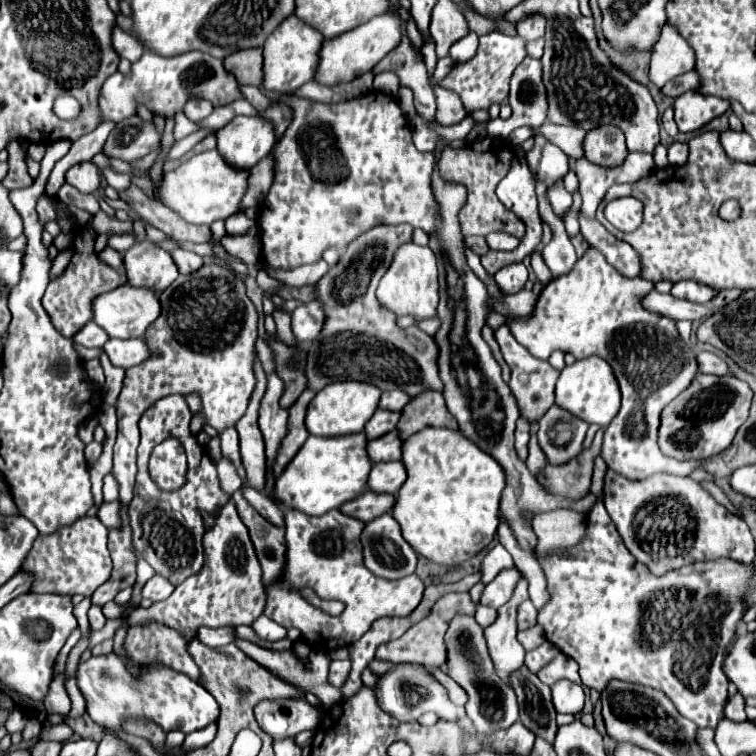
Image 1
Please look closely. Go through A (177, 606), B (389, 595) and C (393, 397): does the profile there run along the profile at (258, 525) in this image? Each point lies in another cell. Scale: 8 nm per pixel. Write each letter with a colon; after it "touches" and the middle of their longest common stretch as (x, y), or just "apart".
A: touches (256, 556)
B: touches (285, 559)
C: apart

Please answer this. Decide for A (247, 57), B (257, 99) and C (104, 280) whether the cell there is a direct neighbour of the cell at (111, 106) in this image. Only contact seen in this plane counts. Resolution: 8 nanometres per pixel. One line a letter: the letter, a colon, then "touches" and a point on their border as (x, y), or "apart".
A: touches (230, 72)
B: touches (239, 92)
C: apart

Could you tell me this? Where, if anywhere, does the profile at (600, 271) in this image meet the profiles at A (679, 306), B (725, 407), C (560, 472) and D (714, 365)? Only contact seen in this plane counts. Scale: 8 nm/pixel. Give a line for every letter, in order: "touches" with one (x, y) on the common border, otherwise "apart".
A: touches (653, 310)
B: touches (659, 426)
C: touches (601, 442)
D: touches (697, 361)

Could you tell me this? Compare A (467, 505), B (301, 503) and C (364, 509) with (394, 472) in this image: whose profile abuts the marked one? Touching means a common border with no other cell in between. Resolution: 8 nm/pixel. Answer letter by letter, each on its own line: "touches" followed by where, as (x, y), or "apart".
A: touches (406, 475)
B: touches (368, 477)
C: touches (381, 492)

